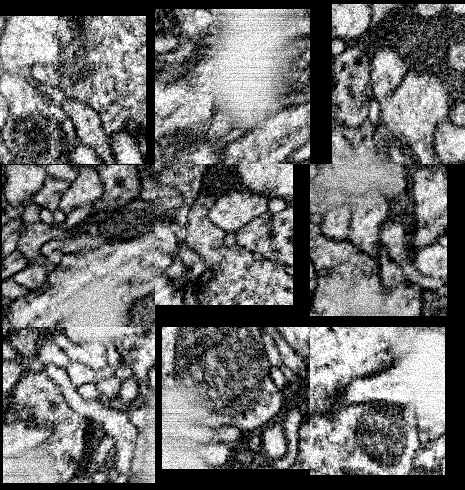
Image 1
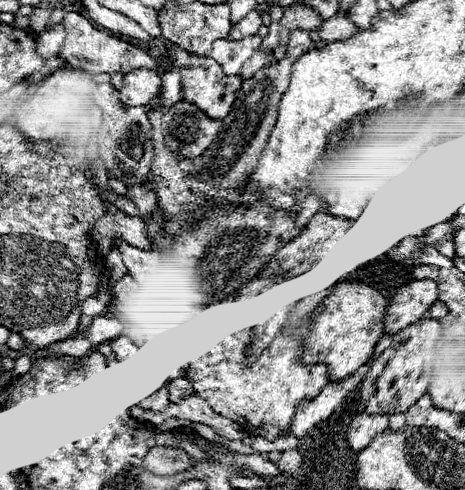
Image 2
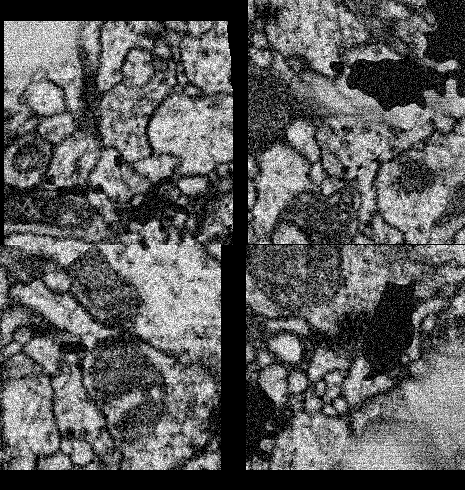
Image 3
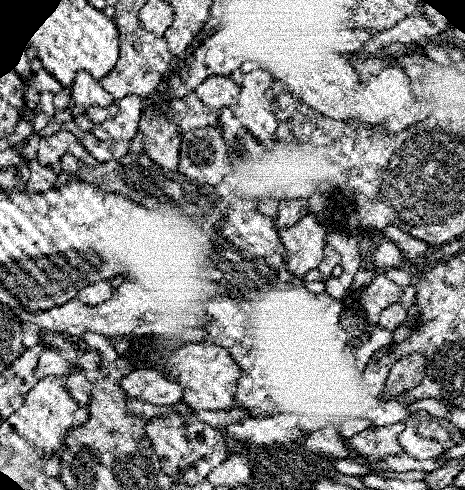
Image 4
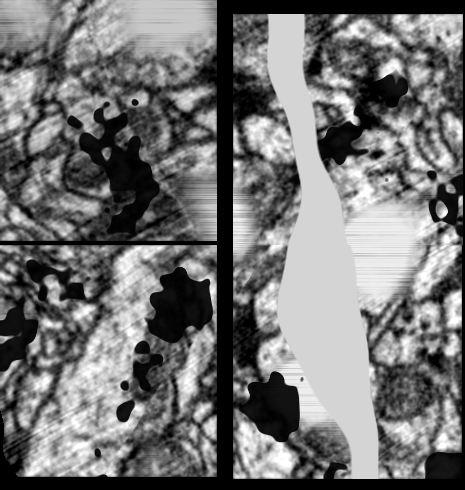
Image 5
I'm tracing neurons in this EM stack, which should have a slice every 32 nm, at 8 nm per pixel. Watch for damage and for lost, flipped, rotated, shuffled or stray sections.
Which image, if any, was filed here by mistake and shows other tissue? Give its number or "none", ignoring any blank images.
none

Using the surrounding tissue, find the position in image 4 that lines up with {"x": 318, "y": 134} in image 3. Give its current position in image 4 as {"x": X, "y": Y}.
{"x": 221, "y": 456}

